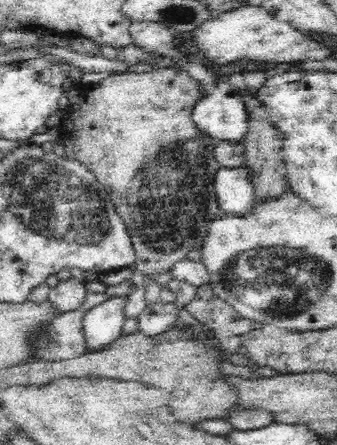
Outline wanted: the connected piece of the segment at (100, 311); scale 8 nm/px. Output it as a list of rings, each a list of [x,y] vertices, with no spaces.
[[[112,297],[110,302],[100,303],[86,310],[81,318],[84,334],[84,352],[104,350],[113,340],[122,336],[121,329],[126,320],[123,316],[125,297]]]

